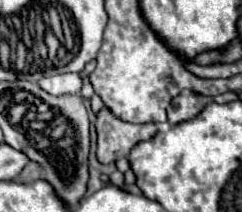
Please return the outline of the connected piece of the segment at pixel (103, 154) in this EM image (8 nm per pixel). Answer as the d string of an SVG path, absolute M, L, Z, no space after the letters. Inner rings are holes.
M103 107L97 113L97 159L101 163L113 163L127 157L135 143L151 139L155 131L155 123L125 123Z

